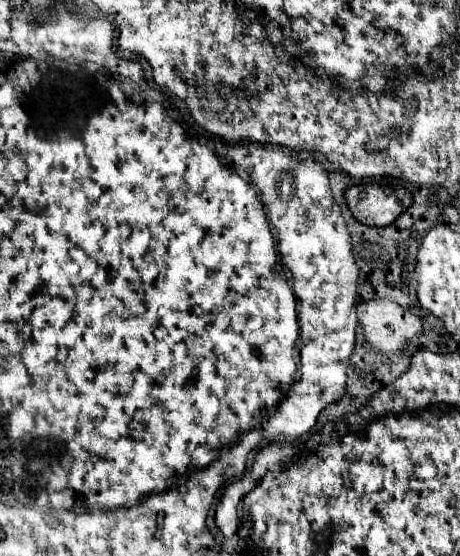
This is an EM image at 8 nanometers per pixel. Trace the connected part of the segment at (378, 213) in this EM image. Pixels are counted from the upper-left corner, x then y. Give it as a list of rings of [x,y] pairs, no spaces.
[[[364,183],[346,191],[346,203],[356,221],[374,227],[386,227],[414,203],[414,197],[404,187]]]

